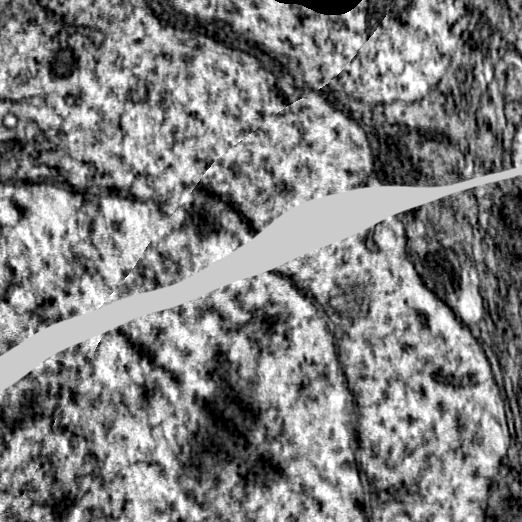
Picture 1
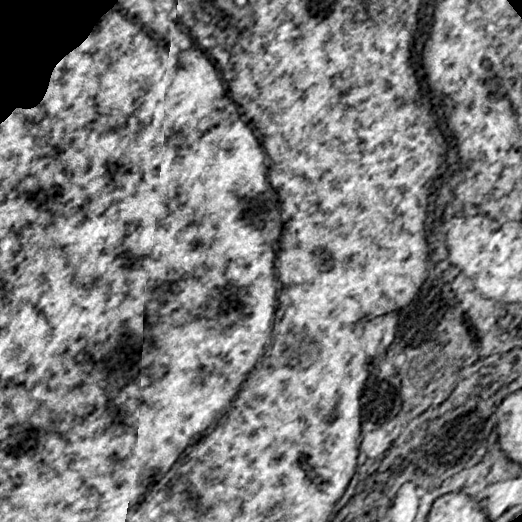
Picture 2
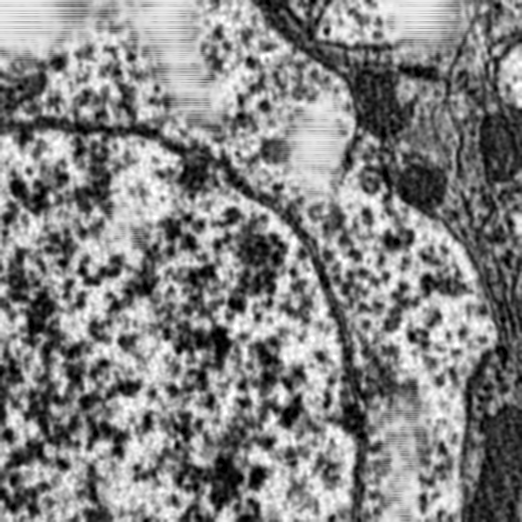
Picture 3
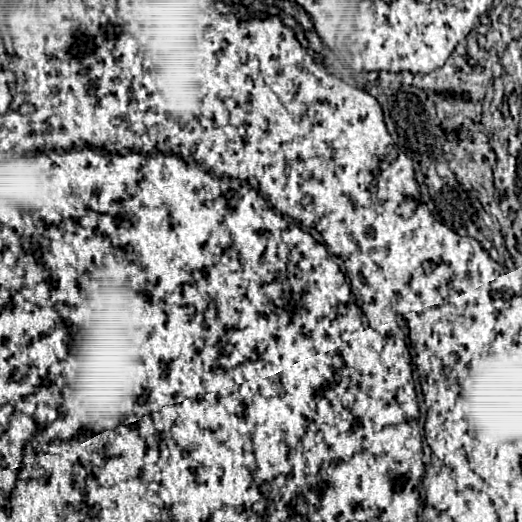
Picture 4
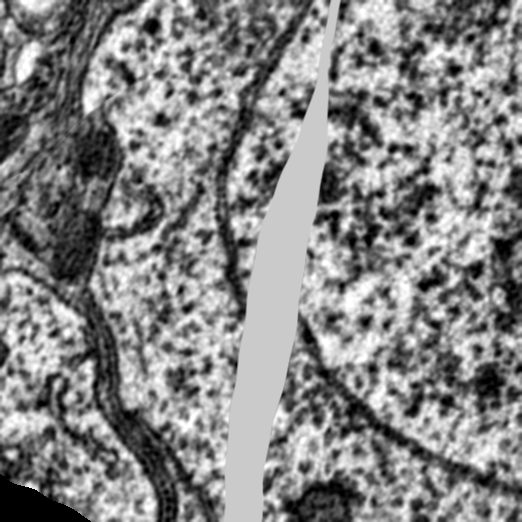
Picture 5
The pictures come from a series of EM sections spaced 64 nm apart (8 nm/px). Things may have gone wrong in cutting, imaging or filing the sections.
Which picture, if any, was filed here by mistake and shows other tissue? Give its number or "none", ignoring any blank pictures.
none

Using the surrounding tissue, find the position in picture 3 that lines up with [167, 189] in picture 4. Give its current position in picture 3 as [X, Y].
[132, 166]

